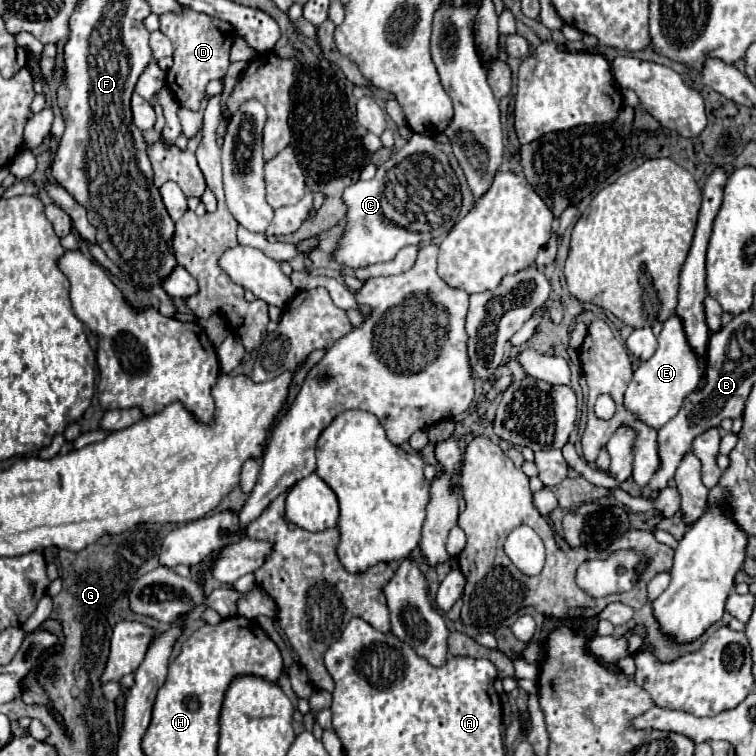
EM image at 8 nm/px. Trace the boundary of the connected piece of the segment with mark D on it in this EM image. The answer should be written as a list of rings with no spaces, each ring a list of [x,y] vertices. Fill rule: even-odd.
[[[182,6],[182,12],[160,14],[160,32],[172,40],[174,66],[168,70],[166,86],[176,92],[180,106],[188,110],[200,110],[200,102],[206,94],[206,84],[214,78],[224,78],[230,62],[230,48],[234,44],[234,26],[226,20],[198,14],[190,6]]]

